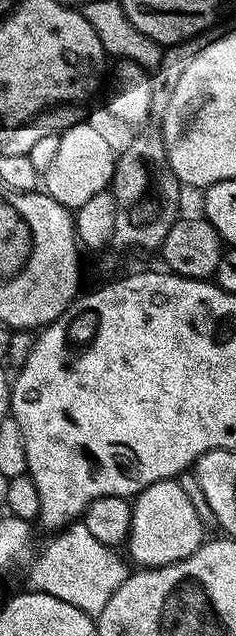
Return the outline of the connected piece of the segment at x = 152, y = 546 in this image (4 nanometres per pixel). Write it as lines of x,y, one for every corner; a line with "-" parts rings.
160,479
155,485
143,489
133,500
131,529
127,540
128,558
138,568
162,567
183,561
206,542
207,523
200,519
191,500
177,481

